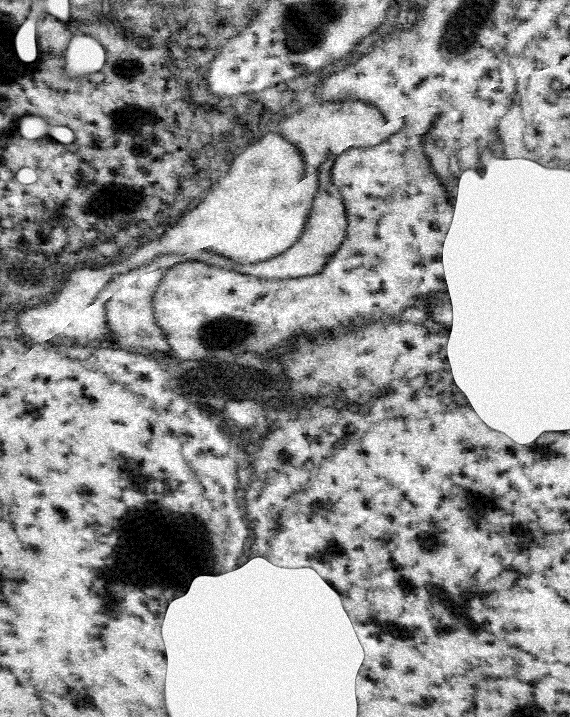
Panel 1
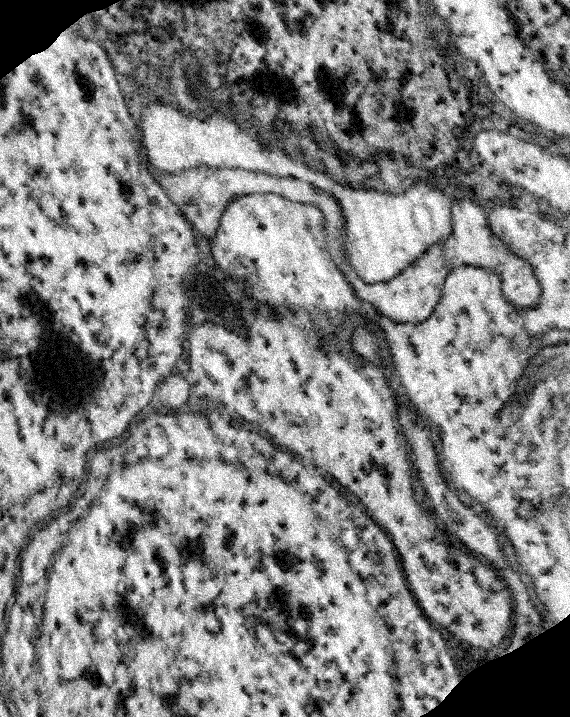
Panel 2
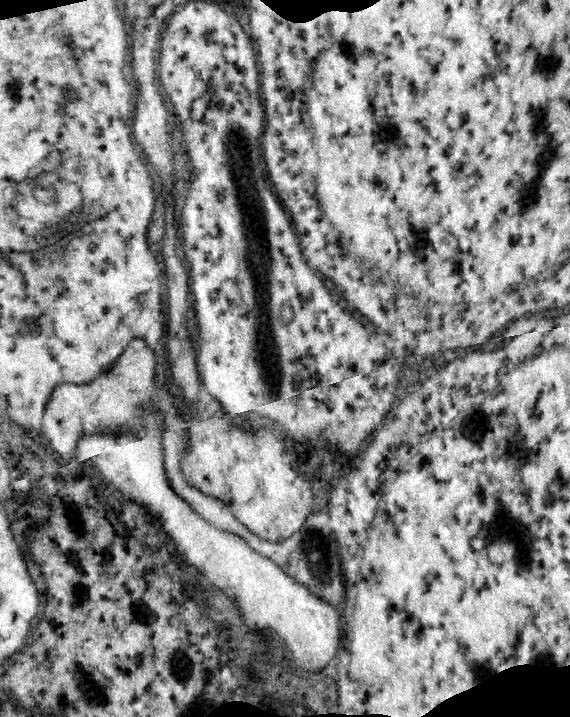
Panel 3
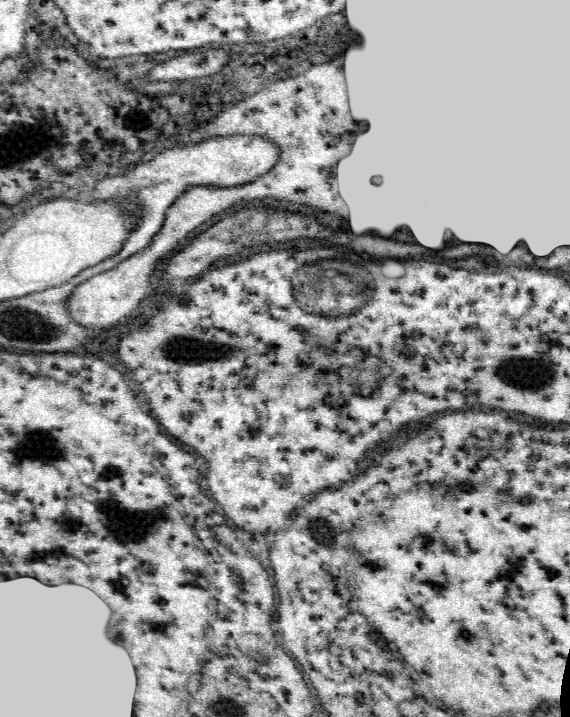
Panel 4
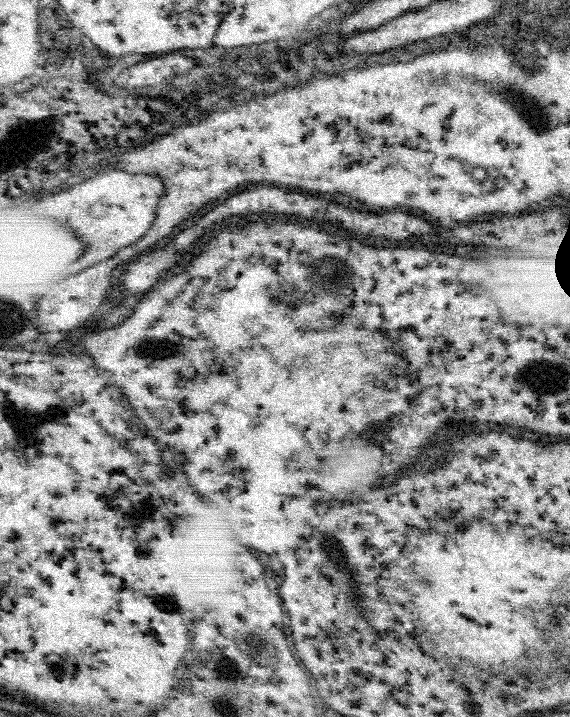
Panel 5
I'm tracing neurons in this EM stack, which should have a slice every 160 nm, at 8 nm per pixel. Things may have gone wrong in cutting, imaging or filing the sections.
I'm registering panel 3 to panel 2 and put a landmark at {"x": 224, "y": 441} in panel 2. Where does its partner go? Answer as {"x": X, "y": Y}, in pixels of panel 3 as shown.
{"x": 364, "y": 312}

